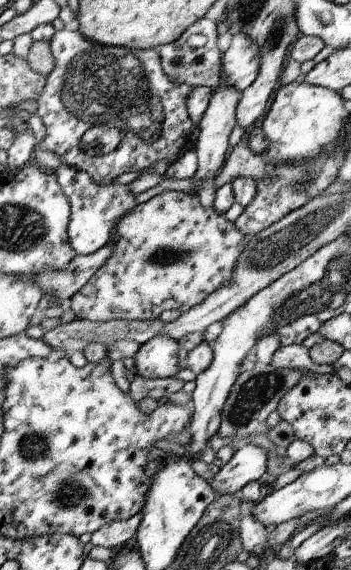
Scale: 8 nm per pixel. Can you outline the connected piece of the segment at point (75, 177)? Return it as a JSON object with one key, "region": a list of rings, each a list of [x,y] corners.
{"region":[[[64,162],[54,174],[57,175],[58,182],[61,182],[64,194],[72,203],[72,218],[69,226],[72,248],[77,255],[96,253],[104,245],[112,242],[118,222],[121,222],[121,218],[125,217],[126,213],[133,212],[136,208],[137,205],[134,203],[136,195],[130,194],[126,185],[118,183],[99,185],[86,171],[78,170]]]}

